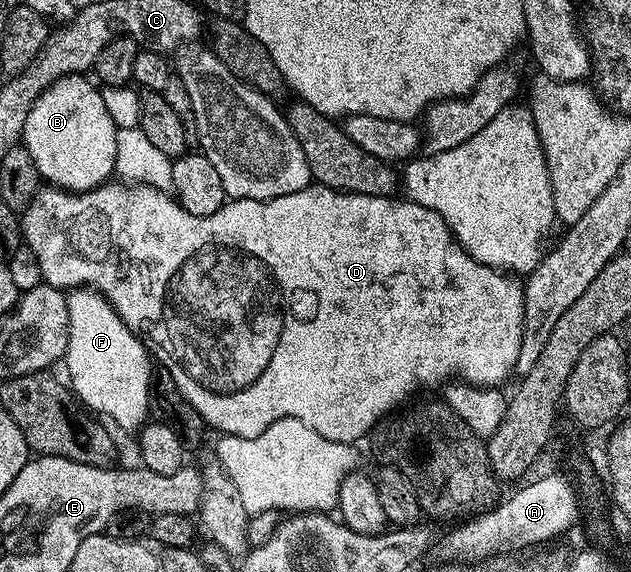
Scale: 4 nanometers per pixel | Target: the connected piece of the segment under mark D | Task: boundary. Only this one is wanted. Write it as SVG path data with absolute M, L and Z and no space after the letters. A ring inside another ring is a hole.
M107 181L101 187L81 193L63 191L53 185L39 190L37 197L27 205L26 210L21 212L20 215L22 237L25 246L30 247L32 253L36 253L36 261L40 265L40 273L43 280L49 286L59 289L86 288L100 292L114 306L116 313L124 321L124 325L128 325L130 332L135 337L142 336L148 340L148 347L152 352L153 358L157 362L159 359L162 365L164 365L165 370L169 371L172 378L176 381L180 393L184 393L184 397L192 405L192 409L196 409L196 413L200 413L200 417L205 421L207 428L214 430L215 427L218 433L221 433L223 436L238 435L240 438L254 438L258 434L264 433L274 422L286 418L296 418L304 422L306 426L314 429L321 437L327 438L328 441L354 445L358 443L357 439L364 438L365 440L395 408L405 404L411 398L409 395L417 387L434 387L437 383L442 385L451 377L457 377L464 383L471 383L473 387L498 387L509 377L510 371L512 375L512 372L515 370L518 354L520 353L520 341L522 340L522 321L524 315L523 284L517 278L503 273L497 267L489 267L483 263L477 263L460 244L455 243L454 236L450 234L450 228L446 226L442 218L435 211L428 209L424 205L412 203L406 197L398 199L399 197L391 197L389 195L358 195L354 191L337 191L331 187L311 185L300 189L296 193L288 193L284 197L276 197L275 199L230 199L223 203L220 209L216 209L216 213L212 213L208 217L196 217L192 213L185 211L179 205L178 200L167 194L165 190L145 185L127 185L122 181L114 182Z

